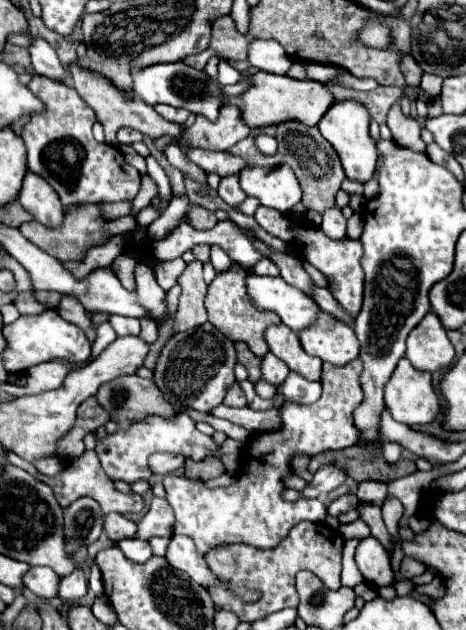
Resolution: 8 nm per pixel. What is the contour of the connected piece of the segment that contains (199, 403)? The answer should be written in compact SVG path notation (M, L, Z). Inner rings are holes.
M207 322L199 328L175 334L165 344L153 370L153 380L163 392L163 398L171 402L177 412L189 408L207 414L221 404L229 386L235 382L235 364L235 344L227 342L227 338Z

